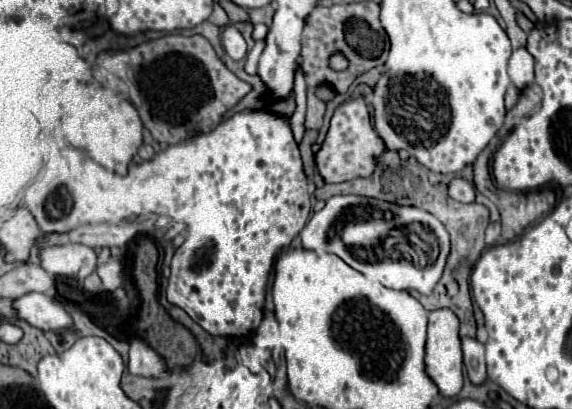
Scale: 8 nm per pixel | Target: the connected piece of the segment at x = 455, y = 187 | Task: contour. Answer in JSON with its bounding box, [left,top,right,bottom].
[449,178,475,202]

